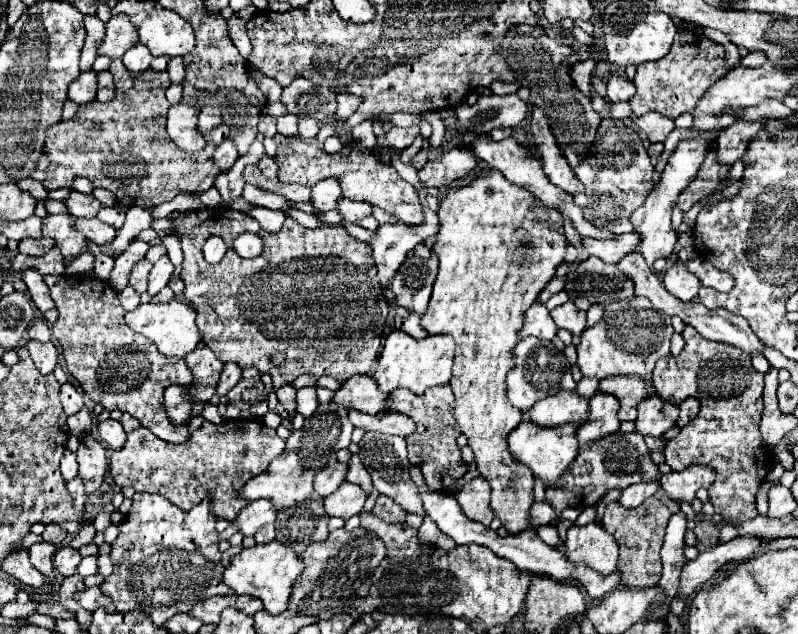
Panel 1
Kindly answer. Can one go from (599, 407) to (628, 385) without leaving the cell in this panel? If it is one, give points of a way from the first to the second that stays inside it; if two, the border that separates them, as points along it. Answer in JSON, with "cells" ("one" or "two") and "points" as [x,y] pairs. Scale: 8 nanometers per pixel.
{"cells":"two","points":[[597,391],[599,393],[611,393],[612,396],[615,396],[620,401],[620,409],[617,415],[621,421]]}

